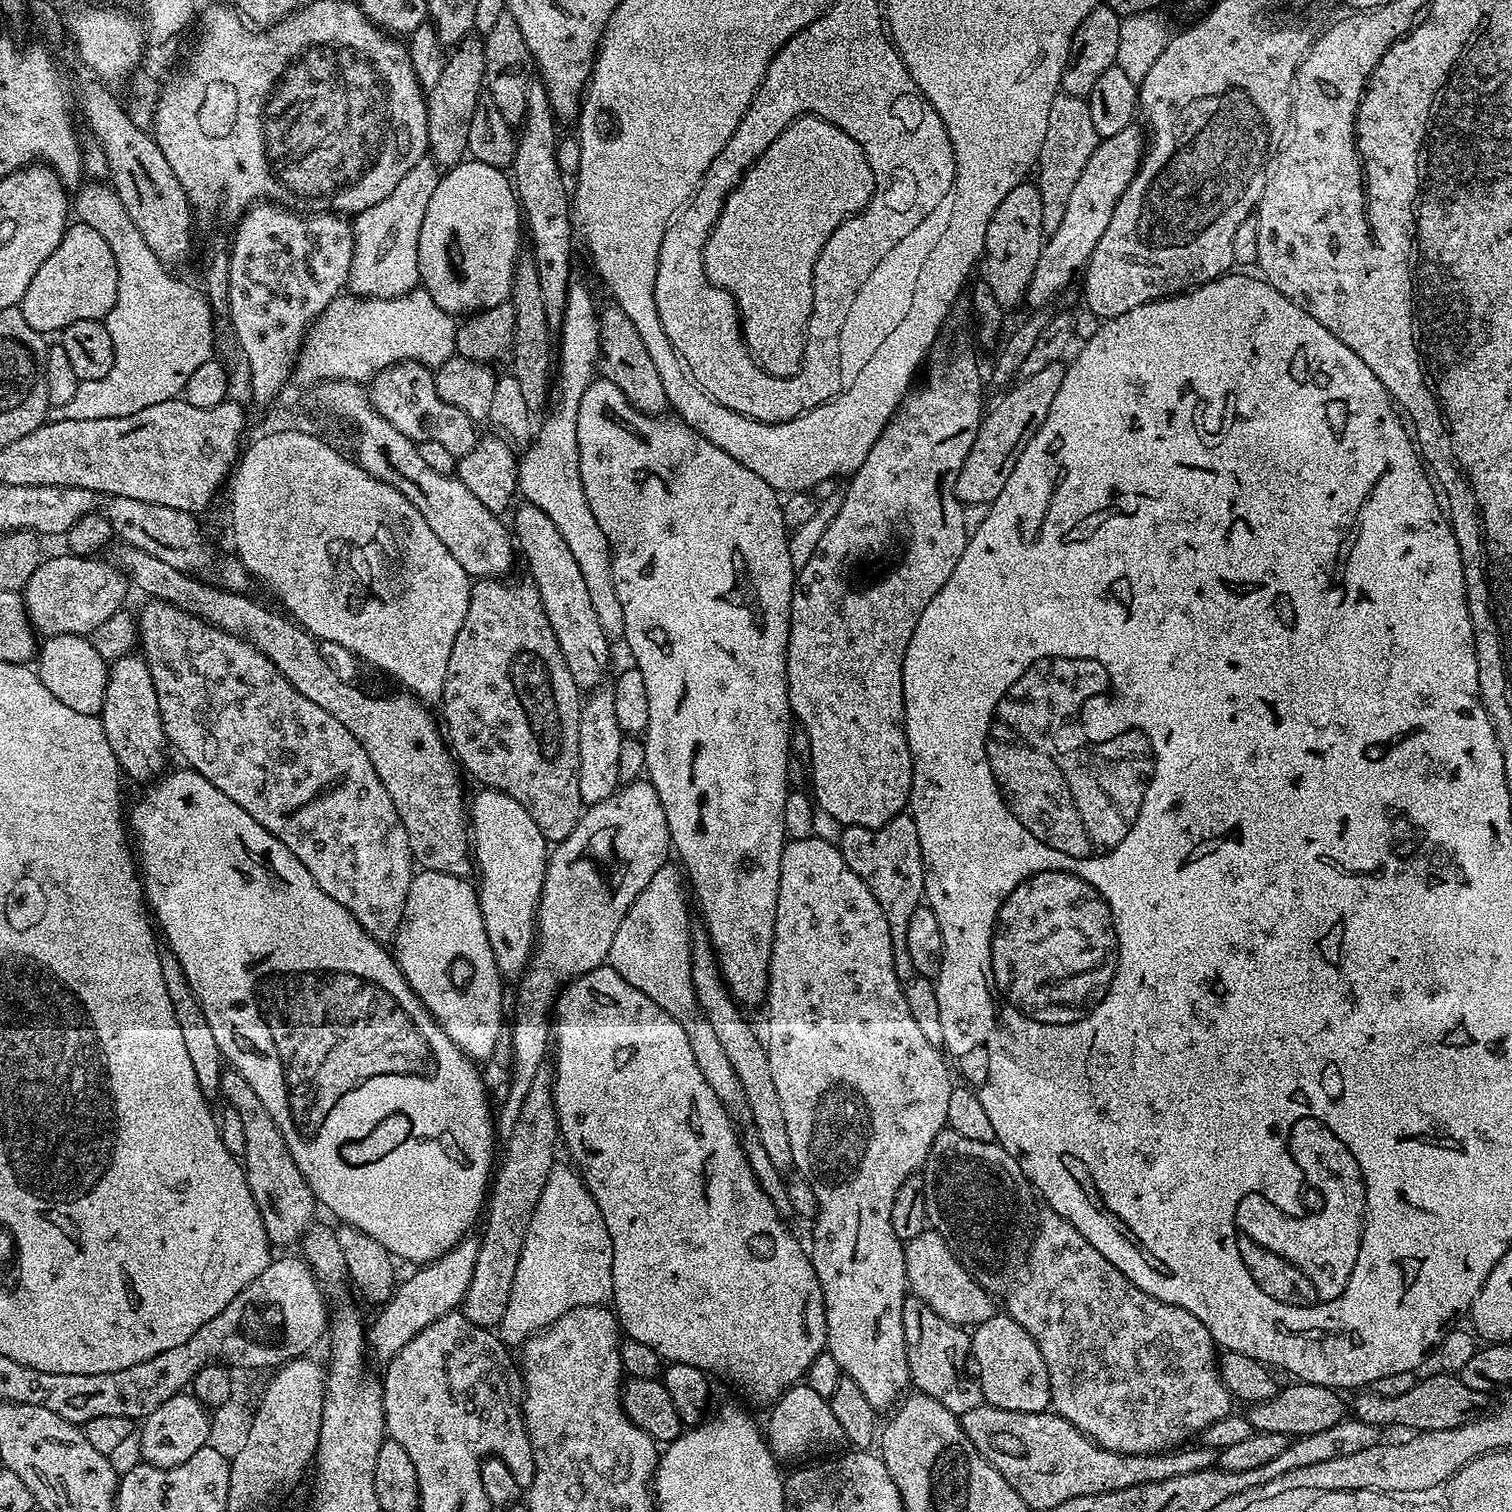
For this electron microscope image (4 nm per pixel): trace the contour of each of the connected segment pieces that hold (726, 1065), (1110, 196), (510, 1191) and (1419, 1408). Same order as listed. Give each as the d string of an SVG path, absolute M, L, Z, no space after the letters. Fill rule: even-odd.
M672 866L660 868L658 874L654 874L654 878L646 882L646 890L638 894L626 918L622 918L622 926L618 926L618 934L614 934L614 942L610 942L607 963L618 974L622 974L622 978L626 978L630 986L642 990L646 998L658 1002L658 1006L662 1006L666 1014L680 1023L682 1030L686 1032L686 1038L690 1040L694 1058L698 1058L698 1070L702 1070L706 1082L710 1082L710 1090L718 1094L725 1108L734 1110L735 1123L741 1129L748 1130L753 1127L753 1123L750 1106L744 1098L742 1082L695 998L694 982L691 981L693 925L688 922L688 904L684 901L686 888L682 880L681 884Z
M1134 122L1126 126L1126 130L1118 130L1118 134L1103 137L1094 154L1090 154L1090 162L1086 162L1086 170L1082 170L1078 182L1074 185L1070 202L1066 206L1066 214L1058 225L1058 230L1047 233L1044 243L1040 245L1038 262L1034 266L1034 275L1030 277L1026 297L1029 309L1047 309L1047 304L1075 276L1077 279L1078 273L1094 254L1094 246L1098 246L1098 238L1102 238L1106 225L1110 223L1118 198L1122 198L1126 186L1130 186L1130 182L1136 177L1136 171L1144 159L1146 136L1142 128L1141 132L1139 123Z
M546 1062L538 1066L534 1074L533 1085L522 1102L522 1111L518 1114L517 1124L508 1141L505 1141L504 1158L495 1173L488 1207L484 1216L486 1228L484 1236L479 1239L478 1259L474 1266L470 1287L464 1295L462 1311L464 1317L470 1322L481 1324L484 1328L495 1329L506 1314L506 1302L510 1302L510 1290L513 1289L514 1273L517 1270L518 1258L521 1256L522 1243L525 1242L526 1230L529 1229L530 1219L534 1214L534 1206L538 1204L539 1195L546 1186L546 1178L556 1163L556 1144L559 1143L559 1128L557 1126L556 1107L553 1104L553 1078L555 1069L551 1063Z
M1437 1371L1436 1376L1417 1379L1416 1384L1406 1390L1406 1394L1398 1394L1398 1398L1382 1398L1382 1394L1374 1394L1370 1390L1361 1391L1350 1400L1350 1412L1362 1422L1370 1422L1370 1426L1387 1430L1393 1424L1396 1428L1412 1428L1413 1433L1433 1432L1434 1430L1450 1430L1461 1428L1477 1419L1485 1411L1489 1397L1478 1390L1470 1390L1459 1375Z

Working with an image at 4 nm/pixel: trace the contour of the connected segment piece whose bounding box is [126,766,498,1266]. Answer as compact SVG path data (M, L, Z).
M187 766L170 772L145 787L148 789L144 797L133 806L132 813L127 813L126 824L134 841L147 907L158 925L159 935L168 939L167 951L178 958L186 974L186 982L190 982L190 990L194 990L202 1006L202 1014L206 1014L206 1022L210 1022L220 1055L242 1074L242 1078L246 1078L246 1082L250 1082L254 1094L258 1094L266 1110L270 1110L270 1118L278 1122L278 1130L282 1130L290 1158L294 1158L298 1170L302 1170L302 1178L306 1178L317 1201L323 1207L325 1204L337 1216L337 1221L362 1230L362 1234L370 1234L370 1238L382 1242L382 1246L386 1246L393 1257L400 1259L401 1256L409 1260L412 1266L432 1263L449 1252L459 1240L463 1240L471 1229L468 1227L476 1219L481 1219L486 1193L490 1188L490 1173L494 1168L492 1151L498 1145L498 1137L493 1109L488 1109L488 1092L476 1069L479 1067L424 1009L424 1003L417 998L414 990L410 990L402 970L396 965L395 955L389 949L387 952L384 949L387 947L374 939L353 918L350 910L346 910L346 906L334 902L334 898L330 898L330 894L326 894L318 882L314 882L310 870L306 870L306 866L302 866L302 862L290 854L279 838L254 822L254 818L250 818L250 814L238 806L238 802L230 802L230 798L226 798L218 786L206 782L202 774Z

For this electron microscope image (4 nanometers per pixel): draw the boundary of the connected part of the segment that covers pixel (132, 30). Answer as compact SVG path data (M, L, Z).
M89 11L71 17L70 36L80 43L80 56L93 68L95 75L105 82L127 81L139 68L146 53L146 28L139 19L131 16L131 11Z

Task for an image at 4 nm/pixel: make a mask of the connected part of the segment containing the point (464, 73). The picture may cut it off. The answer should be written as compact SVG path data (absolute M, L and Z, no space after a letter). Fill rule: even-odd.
M479 35L466 37L447 53L444 69L434 90L426 93L428 102L428 150L431 159L447 170L465 159L470 138L470 122L474 119L474 106L478 106L485 91L486 54L484 41Z

